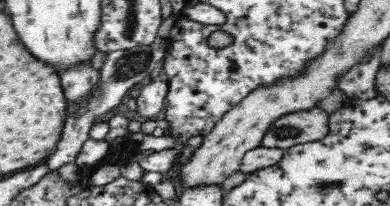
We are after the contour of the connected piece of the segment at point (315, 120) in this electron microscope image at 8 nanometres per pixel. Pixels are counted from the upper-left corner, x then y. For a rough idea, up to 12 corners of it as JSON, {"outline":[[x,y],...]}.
{"outline":[[317,107],[272,123],[262,146],[289,149],[329,133],[329,114]]}

